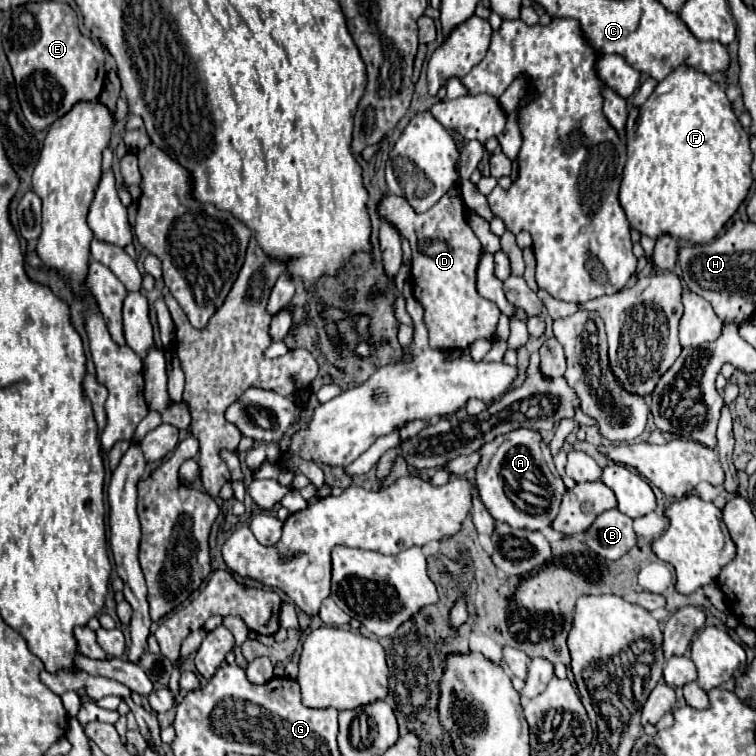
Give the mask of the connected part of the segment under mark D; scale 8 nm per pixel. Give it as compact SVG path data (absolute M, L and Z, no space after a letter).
M453 187L439 203L425 213L415 213L413 207L395 195L381 201L379 213L395 223L401 237L409 239L413 261L413 297L423 307L423 321L429 331L431 349L461 349L465 351L477 339L491 341L499 321L499 307L477 293L477 265L483 247L473 229L465 221L465 203L461 189Z

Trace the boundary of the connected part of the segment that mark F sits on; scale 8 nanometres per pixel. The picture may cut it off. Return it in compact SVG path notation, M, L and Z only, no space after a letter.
M681 65L657 83L651 97L641 105L635 135L627 143L627 163L623 171L619 203L641 235L657 239L669 233L681 241L709 243L733 217L753 183L749 135L733 113L725 91L695 67Z

